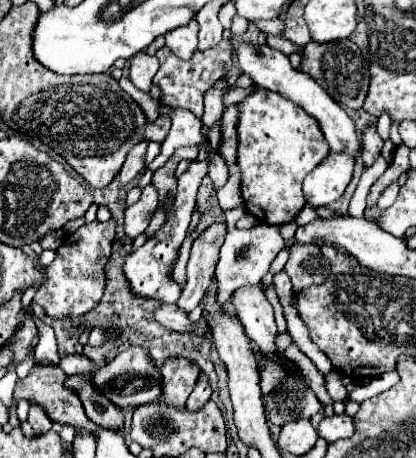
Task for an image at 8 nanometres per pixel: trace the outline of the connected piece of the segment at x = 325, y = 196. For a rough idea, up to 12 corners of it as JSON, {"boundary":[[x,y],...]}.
{"boundary":[[329,154],[303,182],[309,206],[345,192],[353,158]]}

